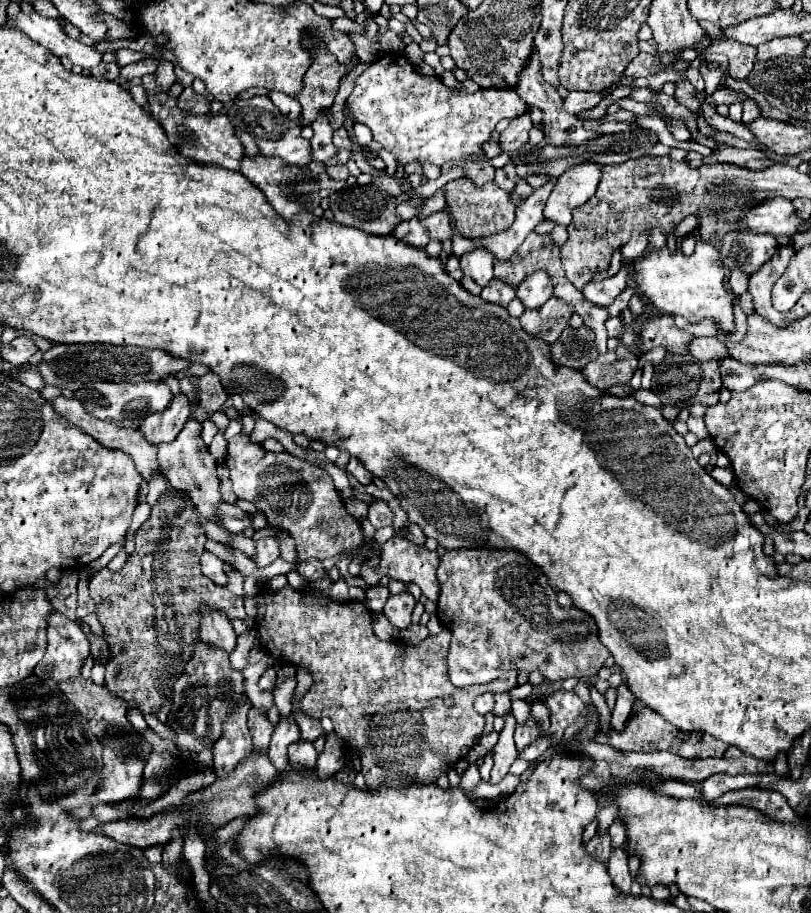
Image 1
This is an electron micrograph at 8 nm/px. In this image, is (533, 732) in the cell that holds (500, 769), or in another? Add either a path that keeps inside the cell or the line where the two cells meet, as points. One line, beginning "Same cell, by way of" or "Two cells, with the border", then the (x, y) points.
Two cells, with the border (518, 754), (514, 742), (514, 732), (519, 721)

